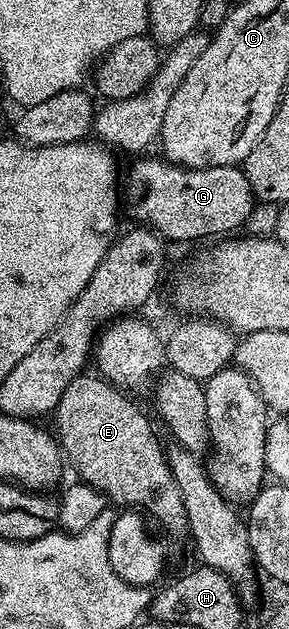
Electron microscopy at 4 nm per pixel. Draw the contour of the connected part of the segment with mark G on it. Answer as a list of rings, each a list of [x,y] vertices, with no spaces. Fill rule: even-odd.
[[[159,156],[147,157],[132,161],[135,163],[125,170],[125,177],[121,182],[121,206],[126,217],[128,214],[129,217],[136,218],[139,221],[136,223],[154,230],[168,243],[195,242],[198,238],[214,239],[216,236],[227,236],[238,231],[235,230],[238,226],[246,227],[247,217],[257,205],[257,199],[239,166],[206,166],[200,170],[188,170],[186,166],[174,165]]]

